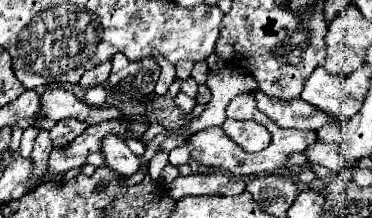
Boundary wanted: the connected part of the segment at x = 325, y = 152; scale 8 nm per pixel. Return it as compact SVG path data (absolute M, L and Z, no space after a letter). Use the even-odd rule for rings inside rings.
M313 143L309 147L309 151L305 153L305 157L321 167L331 169L333 173L337 173L341 169L341 161L339 161L339 145L337 143Z

